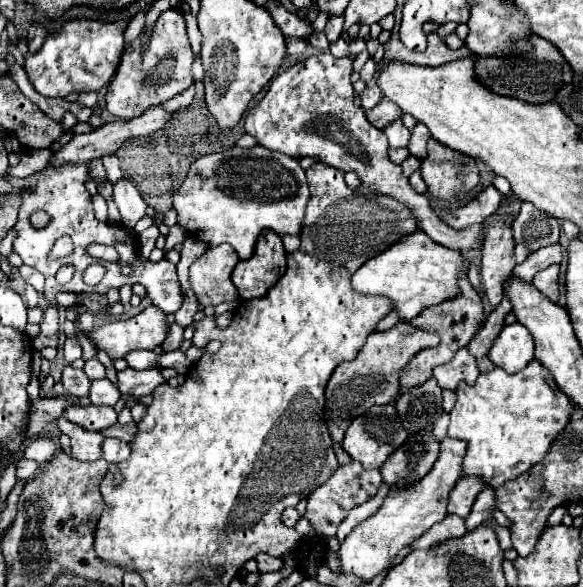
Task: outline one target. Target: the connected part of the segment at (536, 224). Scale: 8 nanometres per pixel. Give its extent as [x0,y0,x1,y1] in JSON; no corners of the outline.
[514,203,562,251]

